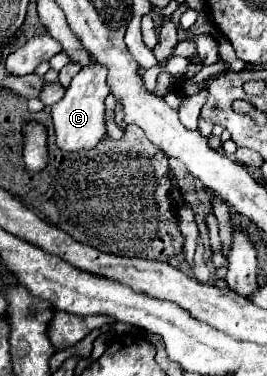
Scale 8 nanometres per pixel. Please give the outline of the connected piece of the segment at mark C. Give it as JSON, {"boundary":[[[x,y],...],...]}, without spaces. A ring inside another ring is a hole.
{"boundary":[[[91,61],[71,79],[65,97],[51,107],[59,149],[81,151],[95,147],[101,141],[101,137],[107,133],[103,113],[105,113],[105,97],[109,93],[111,89],[107,85],[107,67],[101,65],[99,61]]]}

